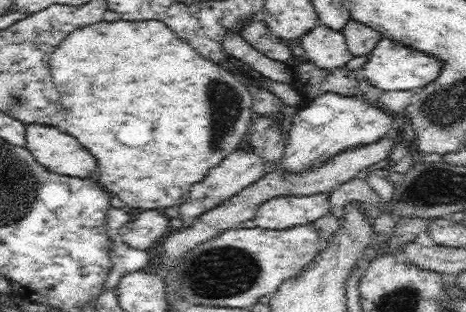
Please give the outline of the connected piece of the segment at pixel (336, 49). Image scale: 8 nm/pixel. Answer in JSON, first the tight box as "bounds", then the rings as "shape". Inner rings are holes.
{"bounds":[300,23,354,68],"shape":[[[317,23],[300,40],[305,55],[321,68],[339,68],[354,56],[347,47],[342,31],[335,31],[321,23]]]}

